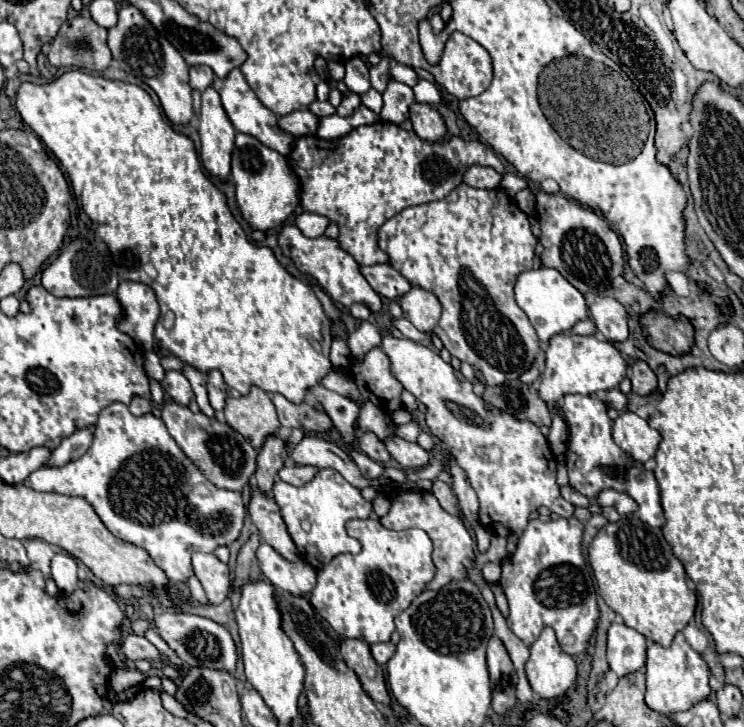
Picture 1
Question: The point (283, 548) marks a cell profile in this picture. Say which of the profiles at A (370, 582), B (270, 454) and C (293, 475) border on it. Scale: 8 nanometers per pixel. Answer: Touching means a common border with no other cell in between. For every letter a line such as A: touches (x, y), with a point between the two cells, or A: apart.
A: apart
B: touches (263, 492)
C: apart

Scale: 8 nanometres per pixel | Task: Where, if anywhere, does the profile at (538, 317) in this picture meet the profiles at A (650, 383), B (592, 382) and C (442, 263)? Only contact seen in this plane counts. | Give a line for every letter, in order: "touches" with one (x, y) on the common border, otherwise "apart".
A: apart
B: touches (556, 334)
C: touches (523, 310)

